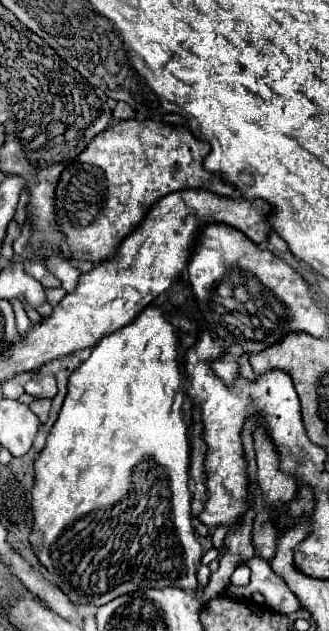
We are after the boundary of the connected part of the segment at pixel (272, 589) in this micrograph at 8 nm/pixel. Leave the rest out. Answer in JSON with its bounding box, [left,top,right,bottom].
[227,557,299,613]

